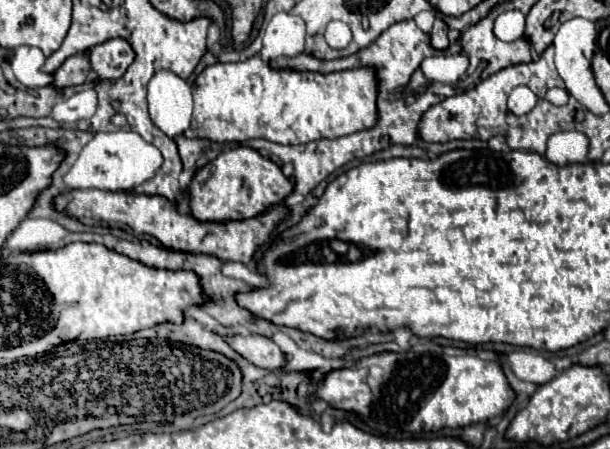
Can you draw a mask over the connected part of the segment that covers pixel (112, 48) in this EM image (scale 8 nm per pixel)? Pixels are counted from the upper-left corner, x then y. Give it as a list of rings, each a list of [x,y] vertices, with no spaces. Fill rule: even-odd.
[[[124,39],[104,41],[88,51],[92,71],[100,79],[118,79],[124,75],[128,65],[134,61],[134,51]]]

